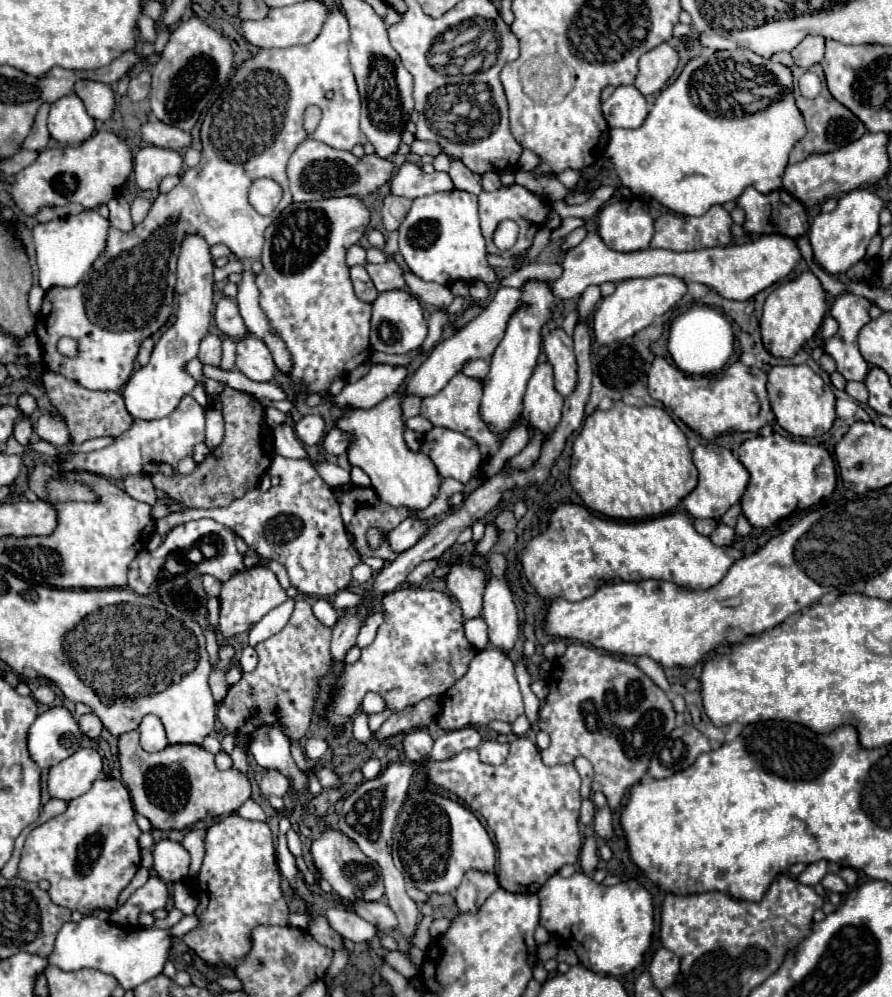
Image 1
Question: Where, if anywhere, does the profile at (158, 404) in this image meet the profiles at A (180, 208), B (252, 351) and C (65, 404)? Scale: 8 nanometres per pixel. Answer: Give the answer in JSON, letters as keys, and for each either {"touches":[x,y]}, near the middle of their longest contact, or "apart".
{"A":{"touches":[179,251]},"B":"apart","C":{"touches":[125,405]}}

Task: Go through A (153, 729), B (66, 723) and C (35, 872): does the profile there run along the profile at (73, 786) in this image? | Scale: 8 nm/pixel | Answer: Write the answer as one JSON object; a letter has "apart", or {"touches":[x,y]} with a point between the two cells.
{"A":"apart","B":{"touches":[66,758]},"C":{"touches":[85,791]}}

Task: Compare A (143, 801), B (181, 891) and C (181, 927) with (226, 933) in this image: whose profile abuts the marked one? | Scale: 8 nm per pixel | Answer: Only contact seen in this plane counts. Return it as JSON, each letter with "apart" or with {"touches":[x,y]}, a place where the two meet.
{"A":{"touches":[224,815]},"B":{"touches":[195,898]},"C":{"touches":[195,927]}}

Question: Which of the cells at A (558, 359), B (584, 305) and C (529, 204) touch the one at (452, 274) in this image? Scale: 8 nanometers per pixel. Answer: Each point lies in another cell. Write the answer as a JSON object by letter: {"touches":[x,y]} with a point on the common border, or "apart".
{"A":"apart","B":"apart","C":{"touches":[480,226]}}

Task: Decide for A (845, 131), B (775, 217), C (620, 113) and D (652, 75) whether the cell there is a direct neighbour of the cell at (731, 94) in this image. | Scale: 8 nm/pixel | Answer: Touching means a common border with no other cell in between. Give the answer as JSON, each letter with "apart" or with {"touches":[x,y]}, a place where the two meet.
{"A":{"touches":[794,101]},"B":{"touches":[757,190]},"C":{"touches":[633,127]},"D":{"touches":[662,88]}}

